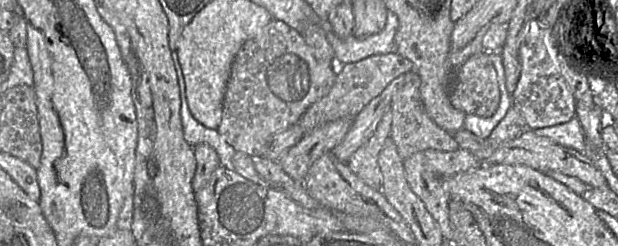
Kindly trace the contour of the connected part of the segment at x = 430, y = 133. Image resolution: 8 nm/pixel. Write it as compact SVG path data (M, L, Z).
M411 70L405 73L403 83L395 92L390 104L393 116L390 137L396 144L400 157L404 160L426 149L448 152L459 148L452 133L440 128L426 112L420 95L420 84L421 79L417 72Z

